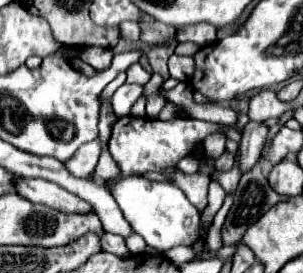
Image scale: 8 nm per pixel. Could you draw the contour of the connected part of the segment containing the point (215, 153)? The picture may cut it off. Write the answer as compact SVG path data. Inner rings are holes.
M215 132L213 136L207 136L203 140L203 150L205 150L205 156L209 156L213 160L219 158L225 150L225 136L221 132Z

